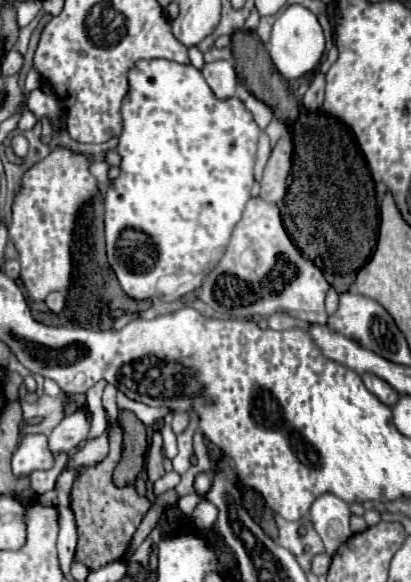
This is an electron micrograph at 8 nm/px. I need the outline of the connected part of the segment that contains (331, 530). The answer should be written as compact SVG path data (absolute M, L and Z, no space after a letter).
M322 494L314 500L310 508L310 522L314 524L314 530L324 540L326 552L332 556L342 542L346 542L350 532L350 508L344 500L340 500L334 494Z

